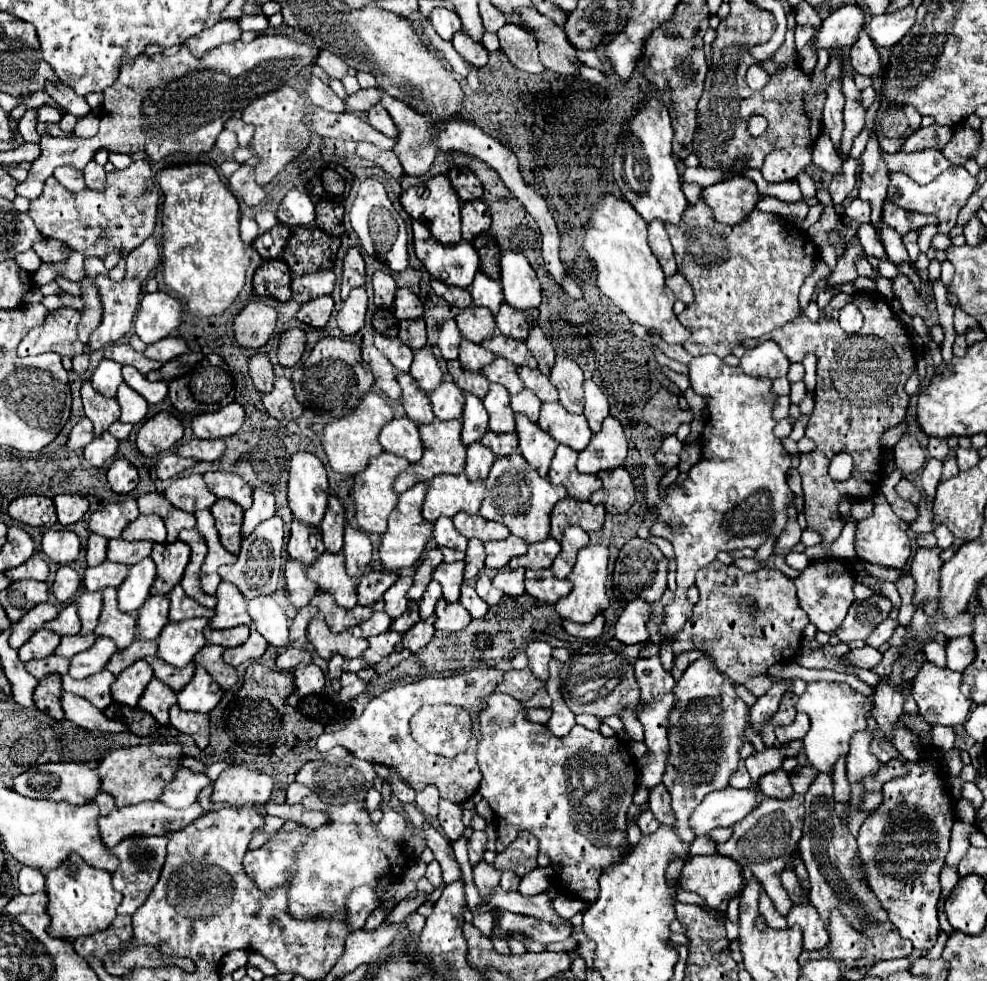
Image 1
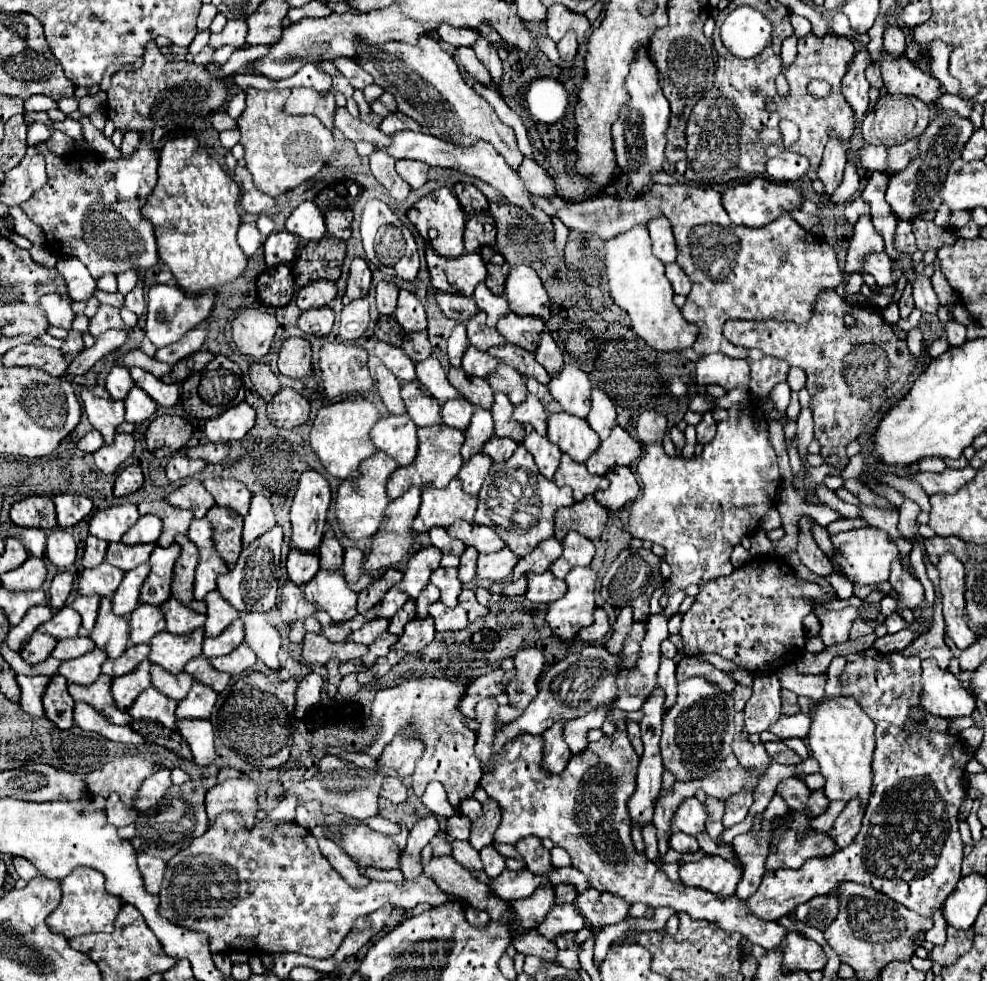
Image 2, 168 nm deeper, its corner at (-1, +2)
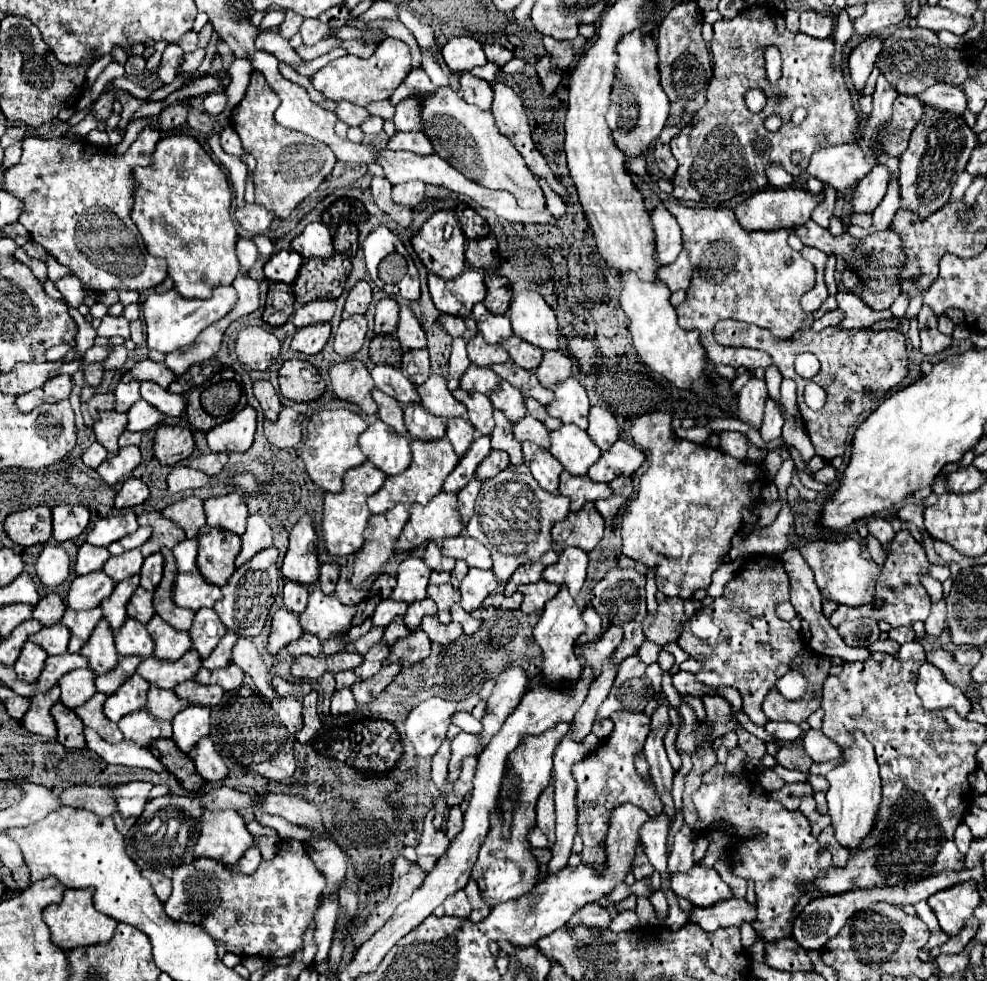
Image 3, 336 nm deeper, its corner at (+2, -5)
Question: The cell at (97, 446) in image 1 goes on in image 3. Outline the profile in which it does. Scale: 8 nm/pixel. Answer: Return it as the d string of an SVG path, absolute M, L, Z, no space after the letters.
M121 447L117 455L107 457L99 467L97 473L101 475L101 479L109 485L115 485L117 481L121 481L123 477L127 477L141 461L141 453L139 447Z

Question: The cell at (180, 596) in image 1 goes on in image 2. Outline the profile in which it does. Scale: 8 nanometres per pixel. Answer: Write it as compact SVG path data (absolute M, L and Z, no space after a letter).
M168 598L160 606L164 620L166 620L166 632L176 634L176 636L186 636L196 628L204 626L206 616L204 614L194 614L194 610L186 610L176 598Z

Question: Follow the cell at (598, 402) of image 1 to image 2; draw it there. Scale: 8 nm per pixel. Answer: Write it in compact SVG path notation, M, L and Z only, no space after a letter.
M592 390L592 408L590 408L590 414L586 420L588 420L590 428L602 440L608 438L612 426L616 424L616 408L602 390Z

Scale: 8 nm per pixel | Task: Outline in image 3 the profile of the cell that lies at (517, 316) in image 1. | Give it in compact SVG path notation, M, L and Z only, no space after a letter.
M515 335L507 337L507 341L503 341L501 347L511 355L511 361L515 361L523 369L535 369L543 357L541 349L535 349L535 345L527 345L527 341Z

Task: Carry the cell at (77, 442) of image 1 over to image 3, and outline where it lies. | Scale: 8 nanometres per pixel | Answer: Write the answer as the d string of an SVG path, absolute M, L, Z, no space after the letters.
M97 441L95 443L91 443L91 447L83 453L83 463L87 465L87 467L99 467L103 461L105 461L105 457L107 457L107 451L105 451L105 447L103 445L99 445Z

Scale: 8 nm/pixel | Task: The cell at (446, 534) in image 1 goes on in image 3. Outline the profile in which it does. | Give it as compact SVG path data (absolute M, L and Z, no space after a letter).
M431 541L427 545L427 551L425 551L425 557L423 561L433 569L433 571L451 571L455 567L455 559L449 559L449 557L443 557L441 555L441 549L439 549L439 543Z

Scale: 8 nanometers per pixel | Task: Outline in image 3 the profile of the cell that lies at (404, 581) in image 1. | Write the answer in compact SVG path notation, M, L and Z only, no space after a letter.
M385 599L377 605L375 613L373 613L373 625L375 627L387 627L393 617L403 615L407 611L407 605L403 601L395 601L395 599Z

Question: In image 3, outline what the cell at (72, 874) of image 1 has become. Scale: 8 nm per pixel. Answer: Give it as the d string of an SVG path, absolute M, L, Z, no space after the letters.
M65 889L63 901L59 905L51 905L43 911L43 921L51 929L51 941L61 947L63 951L71 951L75 947L83 945L95 945L95 943L107 943L113 937L113 931L117 927L117 921L99 913L93 907L91 889Z

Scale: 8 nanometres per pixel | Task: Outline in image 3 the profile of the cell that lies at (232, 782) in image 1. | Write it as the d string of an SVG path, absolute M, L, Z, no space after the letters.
M203 809L201 835L195 845L197 857L213 857L235 865L253 845L243 817L233 809Z

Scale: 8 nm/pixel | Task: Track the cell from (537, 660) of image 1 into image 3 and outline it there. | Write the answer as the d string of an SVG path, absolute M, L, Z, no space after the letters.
M509 667L499 675L497 687L493 695L487 699L487 709L491 711L489 715L483 717L483 731L479 733L481 737L481 747L485 747L491 737L501 729L505 719L517 709L523 693L527 687L527 673L521 667Z

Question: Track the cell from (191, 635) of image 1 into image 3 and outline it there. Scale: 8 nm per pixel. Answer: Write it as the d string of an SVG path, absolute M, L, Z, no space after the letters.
M189 649L179 661L159 661L155 655L143 659L137 673L161 689L175 689L179 683L193 679L201 667L201 657Z

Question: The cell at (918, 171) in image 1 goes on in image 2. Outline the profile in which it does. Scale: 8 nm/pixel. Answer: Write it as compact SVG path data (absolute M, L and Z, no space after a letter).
M864 146L860 150L848 150L846 152L846 160L852 162L852 164L858 164L864 168L864 170L884 170L886 166L886 146Z

